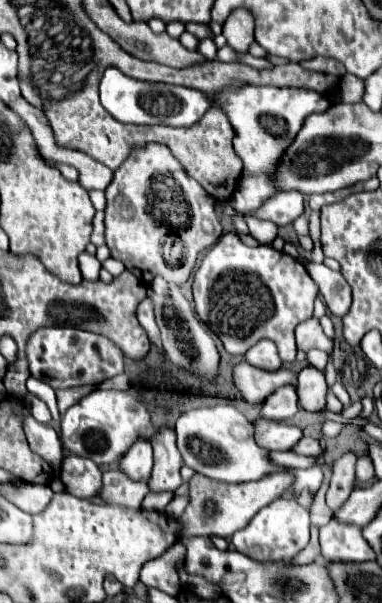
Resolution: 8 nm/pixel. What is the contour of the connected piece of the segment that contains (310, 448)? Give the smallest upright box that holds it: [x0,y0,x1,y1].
[295,437,325,457]

